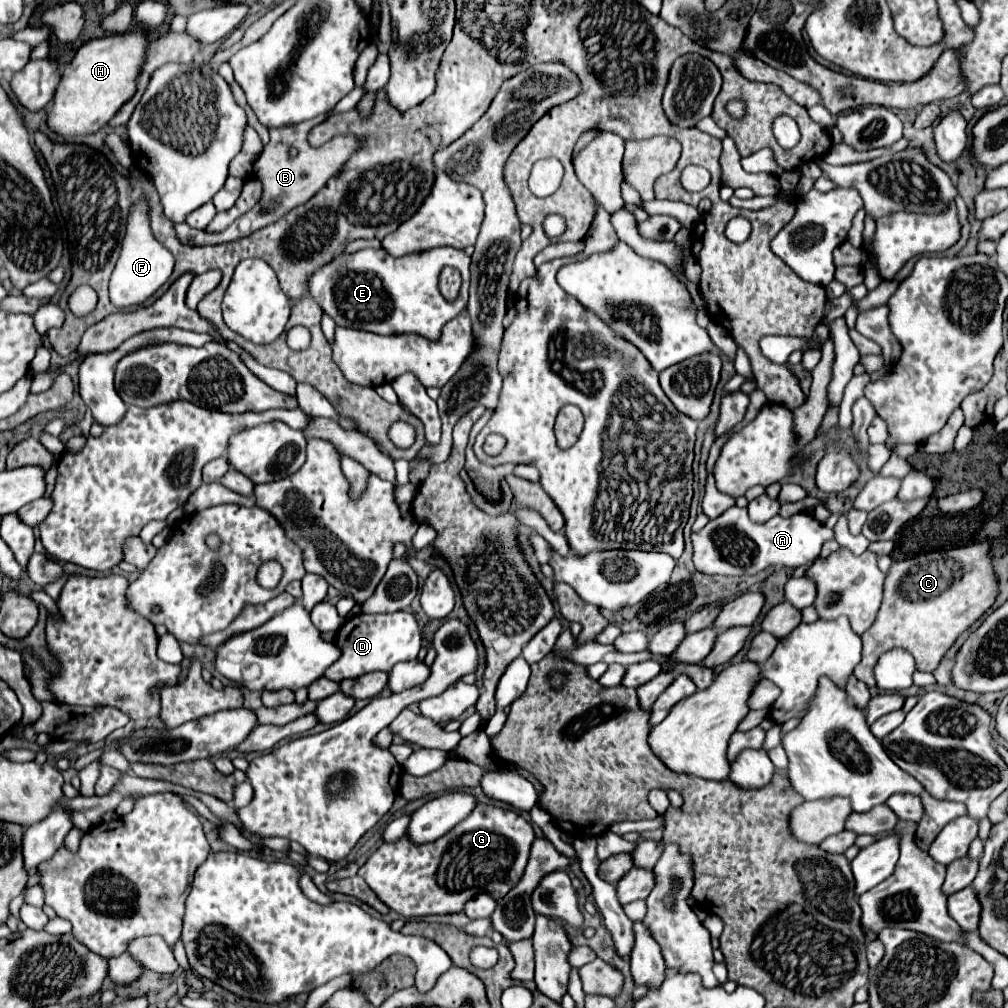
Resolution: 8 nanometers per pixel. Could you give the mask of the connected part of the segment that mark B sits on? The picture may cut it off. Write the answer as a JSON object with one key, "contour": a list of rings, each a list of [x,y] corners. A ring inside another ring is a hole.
{"contour":[[[280,127],[280,129],[270,131],[270,143],[262,151],[260,159],[254,165],[254,175],[264,185],[262,199],[254,205],[254,209],[250,209],[248,213],[238,217],[226,231],[214,233],[214,235],[208,235],[204,231],[196,231],[196,229],[188,227],[186,223],[175,224],[174,231],[177,238],[191,246],[203,246],[228,243],[242,239],[242,237],[248,237],[250,233],[282,219],[292,207],[304,205],[316,191],[320,191],[326,185],[326,181],[330,177],[334,177],[342,169],[342,165],[350,159],[350,155],[356,151],[356,147],[358,147],[358,141],[350,135],[334,137],[332,141],[324,143],[322,147],[310,147],[306,141],[306,129],[304,129],[304,133],[300,133],[300,129],[294,129],[294,127],[288,127],[288,129]],[[288,147],[296,147],[296,151],[298,151],[296,157],[290,157],[286,153]]]}

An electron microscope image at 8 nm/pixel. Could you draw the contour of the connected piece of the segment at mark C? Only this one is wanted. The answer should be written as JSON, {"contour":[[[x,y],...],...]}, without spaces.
{"contour":[[[974,543],[892,563],[876,621],[862,635],[862,661],[856,665],[854,675],[874,687],[874,665],[882,653],[894,647],[906,649],[916,659],[918,671],[934,671],[956,637],[994,603],[998,585],[988,551],[990,543]]]}

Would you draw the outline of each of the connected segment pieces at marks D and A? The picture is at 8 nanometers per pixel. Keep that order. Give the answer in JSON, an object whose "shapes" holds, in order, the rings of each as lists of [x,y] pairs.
{"shapes":[[[[398,611],[390,615],[366,615],[358,613],[338,629],[334,643],[340,647],[342,655],[328,671],[324,671],[324,677],[332,681],[342,679],[354,679],[370,671],[390,671],[400,661],[412,661],[418,657],[418,651],[422,647],[422,633],[416,623],[416,617],[408,611]]],[[[730,507],[714,521],[708,521],[700,531],[692,533],[692,561],[700,573],[706,575],[756,575],[772,565],[800,567],[820,555],[822,543],[834,539],[834,531],[818,523],[812,513],[800,511],[792,517],[774,515],[766,523],[754,523],[746,507]]]]}

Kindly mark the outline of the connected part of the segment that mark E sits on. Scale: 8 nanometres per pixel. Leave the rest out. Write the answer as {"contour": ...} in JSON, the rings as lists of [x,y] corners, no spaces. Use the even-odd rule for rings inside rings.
{"contour":[[[440,247],[398,259],[384,249],[362,249],[354,255],[338,255],[318,269],[310,277],[308,289],[322,311],[326,311],[340,327],[380,335],[418,333],[430,341],[438,341],[444,323],[466,309],[470,285],[468,265],[470,257],[454,247]],[[446,265],[462,273],[462,289],[456,303],[448,303],[438,291],[438,275]]]}

